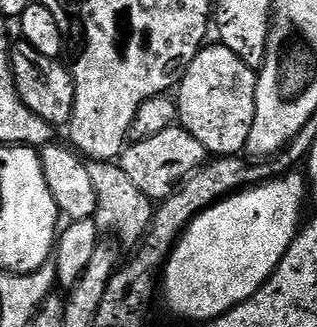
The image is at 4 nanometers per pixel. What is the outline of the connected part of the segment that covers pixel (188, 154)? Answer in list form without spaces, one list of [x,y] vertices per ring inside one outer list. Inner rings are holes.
[[[176,125],[149,137],[149,141],[137,141],[124,147],[117,162],[121,169],[125,169],[129,181],[133,181],[133,185],[137,185],[137,189],[141,189],[145,197],[162,201],[168,199],[179,188],[180,183],[202,167],[208,158],[205,145],[201,145],[201,141],[193,137],[193,133]]]

